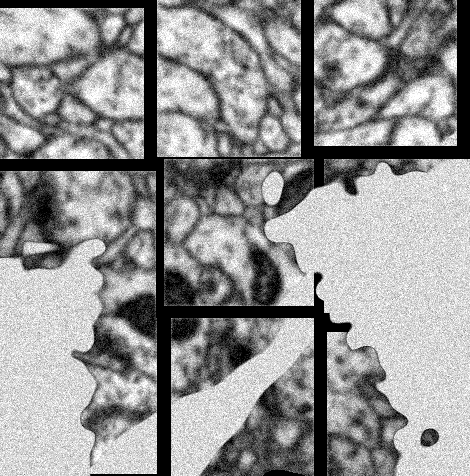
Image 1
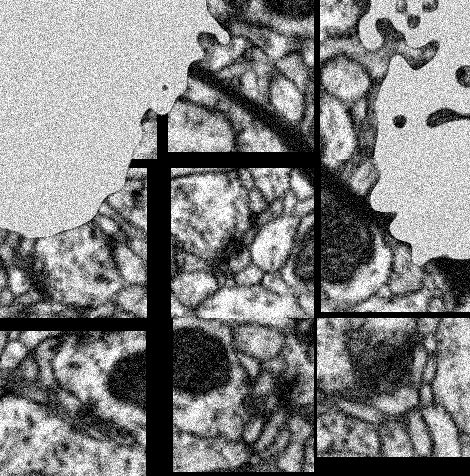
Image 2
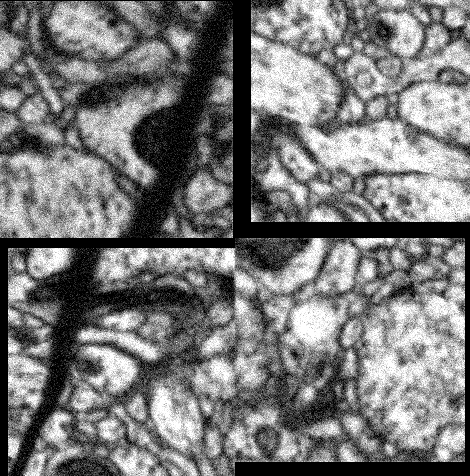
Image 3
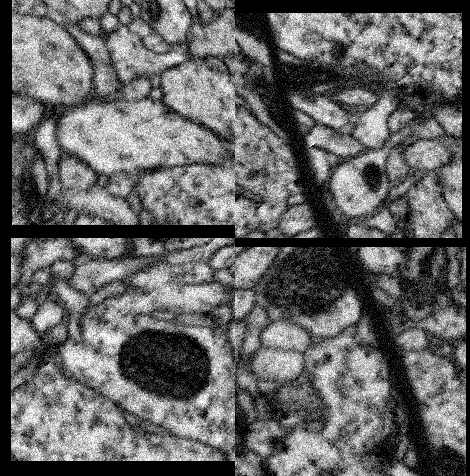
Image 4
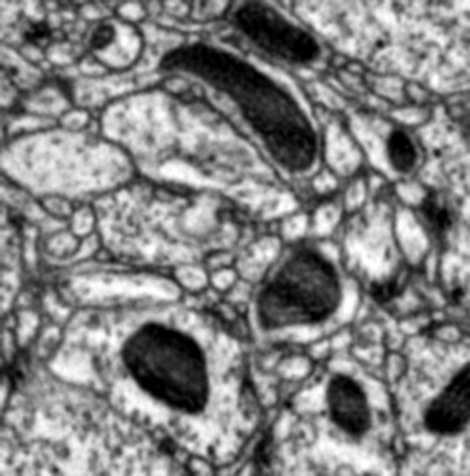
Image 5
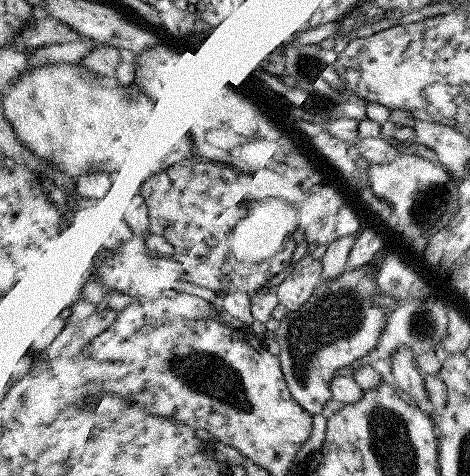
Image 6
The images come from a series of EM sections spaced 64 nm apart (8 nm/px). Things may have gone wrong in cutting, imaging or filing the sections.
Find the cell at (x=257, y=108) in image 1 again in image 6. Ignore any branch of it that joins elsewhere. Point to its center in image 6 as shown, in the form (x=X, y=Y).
(x=266, y=132)

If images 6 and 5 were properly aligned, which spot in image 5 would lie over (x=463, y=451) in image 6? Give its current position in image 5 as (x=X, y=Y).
(x=423, y=410)

